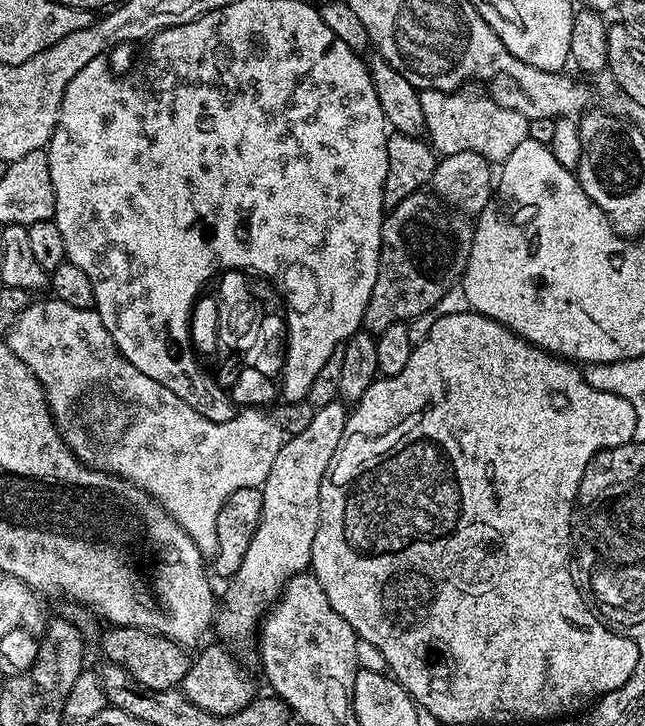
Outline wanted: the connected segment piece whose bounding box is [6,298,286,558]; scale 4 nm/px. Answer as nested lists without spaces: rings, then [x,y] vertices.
[[[37,299],[28,305],[28,309],[18,318],[18,322],[14,322],[14,326],[8,331],[6,343],[10,346],[10,350],[14,350],[14,354],[18,354],[18,358],[22,358],[22,362],[26,362],[26,366],[32,371],[34,378],[38,378],[38,382],[44,387],[48,408],[52,411],[52,416],[56,420],[56,428],[60,431],[60,436],[66,442],[66,446],[87,468],[96,468],[100,472],[110,473],[111,476],[121,476],[122,479],[130,481],[135,488],[146,490],[146,494],[150,494],[153,500],[158,501],[184,527],[186,534],[190,534],[194,546],[198,546],[201,554],[208,558],[215,557],[218,546],[218,510],[222,510],[226,498],[230,498],[230,494],[234,494],[234,490],[260,488],[266,482],[266,474],[270,474],[270,465],[278,455],[278,450],[284,445],[286,439],[284,431],[272,421],[271,415],[254,407],[243,409],[234,418],[230,418],[230,422],[210,422],[210,418],[206,418],[202,414],[198,414],[198,410],[186,406],[186,402],[182,402],[182,398],[178,398],[178,394],[170,394],[170,390],[166,390],[166,386],[154,382],[154,378],[146,378],[146,374],[142,374],[142,370],[138,370],[138,366],[130,366],[130,362],[126,362],[124,355],[120,353],[118,346],[110,338],[106,326],[102,326],[102,318],[95,310],[90,308],[77,310],[75,306],[66,306],[66,302],[61,300],[47,299]]]

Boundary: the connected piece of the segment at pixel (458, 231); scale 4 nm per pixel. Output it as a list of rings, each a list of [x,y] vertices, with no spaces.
[[[428,190],[402,198],[385,215],[380,239],[380,269],[366,306],[363,331],[378,334],[386,326],[403,324],[432,311],[450,289],[457,287],[470,258],[472,230],[469,217],[449,208]]]

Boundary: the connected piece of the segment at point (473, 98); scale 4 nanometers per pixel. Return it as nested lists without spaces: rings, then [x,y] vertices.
[[[425,88],[420,92],[424,132],[440,156],[473,152],[482,154],[489,162],[502,162],[514,154],[519,144],[528,140],[528,121],[522,114],[493,100],[491,95],[479,96],[469,90],[439,92]]]

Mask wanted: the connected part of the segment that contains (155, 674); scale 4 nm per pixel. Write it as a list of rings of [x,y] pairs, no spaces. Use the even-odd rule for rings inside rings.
[[[112,626],[100,640],[100,648],[109,665],[123,670],[128,679],[144,690],[166,690],[183,685],[184,675],[190,663],[185,645],[175,644],[153,632],[137,628]]]

